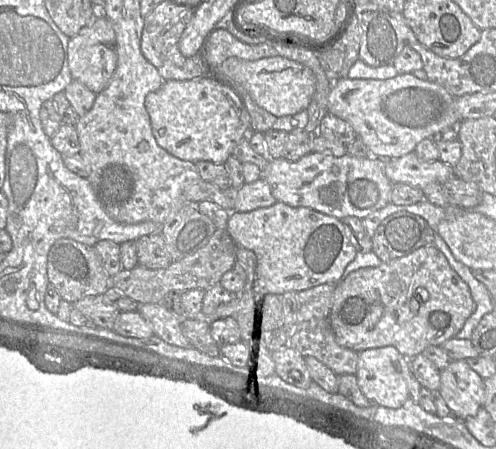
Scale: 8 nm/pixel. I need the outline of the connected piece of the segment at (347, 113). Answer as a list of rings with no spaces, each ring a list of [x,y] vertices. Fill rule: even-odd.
[[[412,73],[409,74],[398,74],[394,78],[385,79],[385,80],[375,80],[375,79],[349,79],[343,78],[334,82],[331,88],[331,91],[328,95],[328,112],[338,118],[341,118],[348,122],[353,129],[355,130],[358,139],[360,139],[364,145],[369,149],[370,154],[373,157],[381,158],[381,159],[392,159],[392,158],[399,158],[405,156],[413,151],[419,142],[426,138],[432,139],[432,137],[447,128],[457,127],[458,132],[458,125],[461,122],[459,119],[459,115],[455,110],[455,97],[452,96],[444,87],[429,80],[420,80]]]

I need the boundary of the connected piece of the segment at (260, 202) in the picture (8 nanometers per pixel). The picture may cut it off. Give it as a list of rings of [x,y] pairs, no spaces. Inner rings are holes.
[[[263,178],[253,183],[244,183],[239,189],[233,190],[232,194],[233,211],[236,212],[250,212],[276,203],[270,186]]]

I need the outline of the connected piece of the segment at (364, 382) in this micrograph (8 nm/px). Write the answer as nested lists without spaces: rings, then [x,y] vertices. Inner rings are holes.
[[[384,346],[358,352],[356,377],[363,394],[373,403],[383,407],[399,408],[408,398],[408,363],[395,347]]]

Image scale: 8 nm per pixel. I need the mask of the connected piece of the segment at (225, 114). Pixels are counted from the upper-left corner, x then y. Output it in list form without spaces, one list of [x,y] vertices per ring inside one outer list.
[[[204,76],[185,81],[164,81],[158,90],[147,94],[145,109],[157,144],[169,154],[181,160],[193,163],[210,161],[214,164],[225,164],[236,146],[249,136],[250,117],[241,98],[229,88]]]

